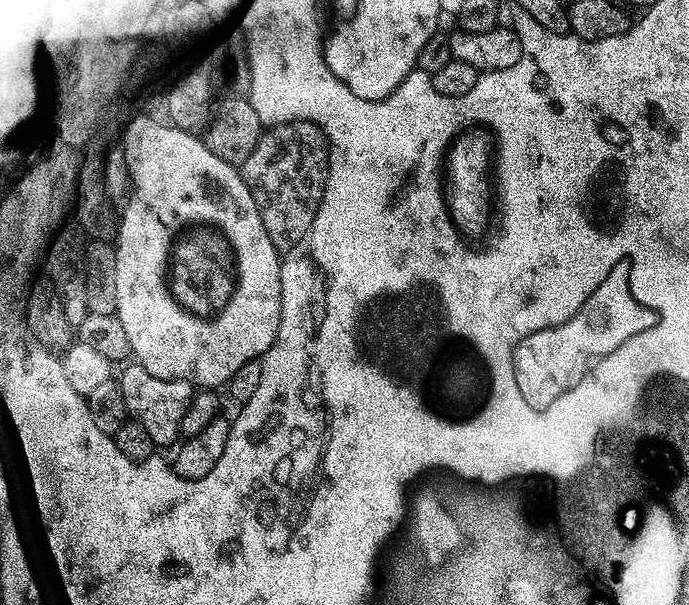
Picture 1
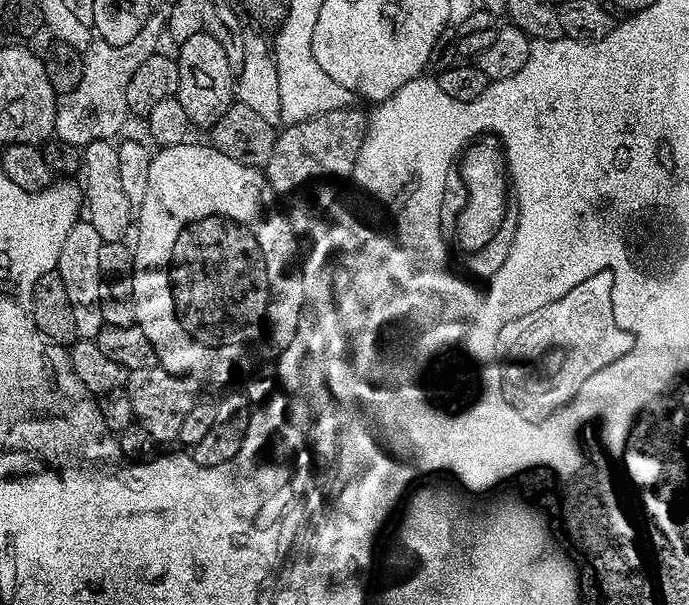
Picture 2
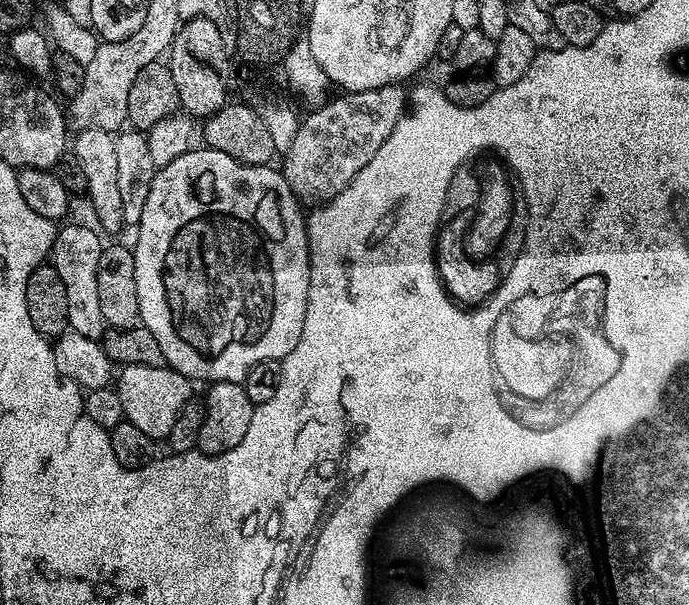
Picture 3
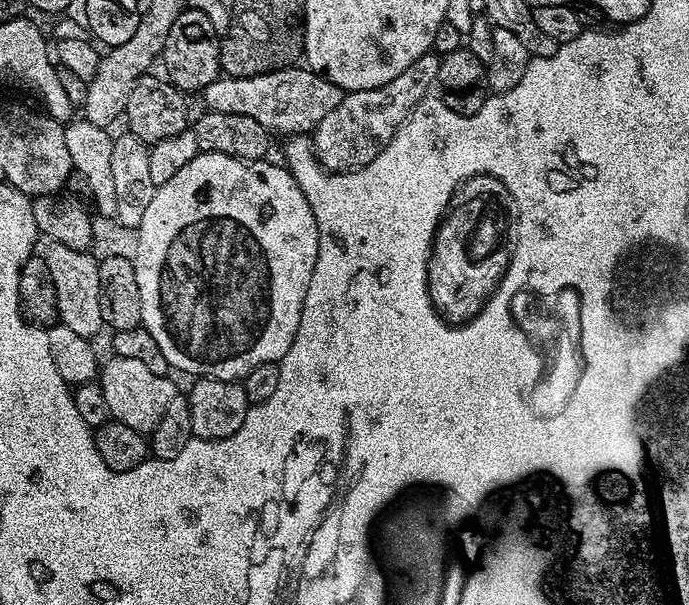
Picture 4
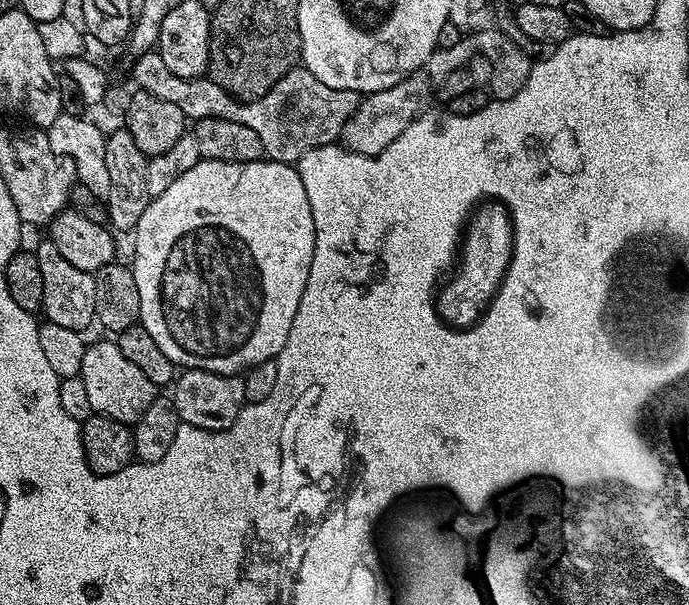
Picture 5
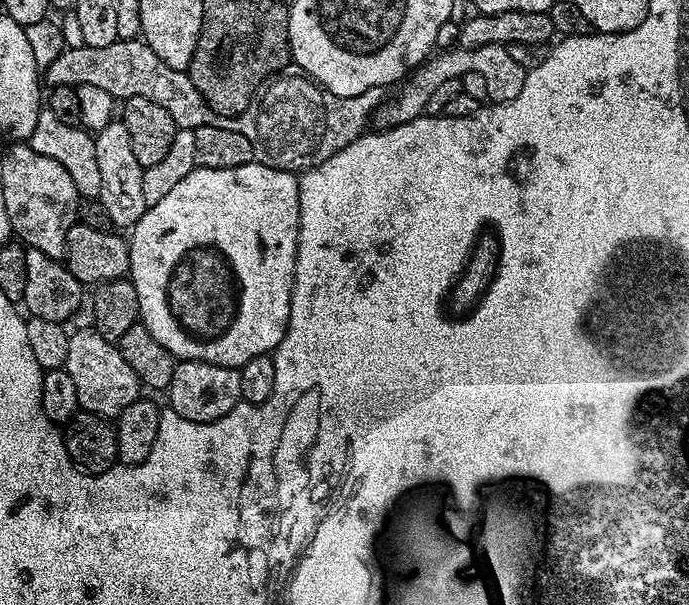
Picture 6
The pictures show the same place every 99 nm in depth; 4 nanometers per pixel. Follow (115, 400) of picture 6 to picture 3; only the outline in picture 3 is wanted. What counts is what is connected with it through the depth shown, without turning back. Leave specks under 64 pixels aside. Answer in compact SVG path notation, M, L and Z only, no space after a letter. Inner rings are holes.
M123 365L114 380L118 398L122 400L122 410L127 423L138 426L142 434L146 434L154 442L163 441L174 430L174 422L178 422L178 414L186 402L193 399L193 381L181 372L167 366L151 368L150 366Z

